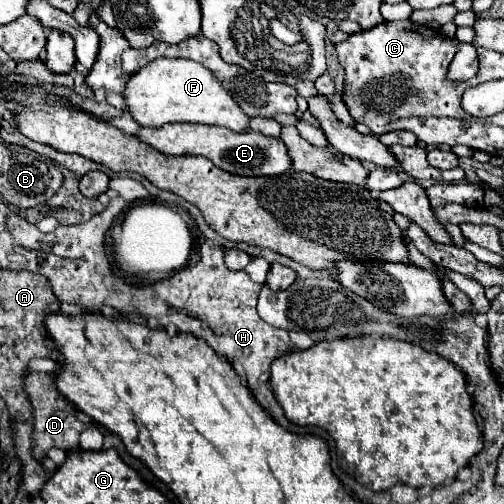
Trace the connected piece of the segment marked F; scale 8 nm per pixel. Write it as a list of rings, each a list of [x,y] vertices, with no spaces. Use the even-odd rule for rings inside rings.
[[[156,58],[132,74],[122,94],[130,116],[152,128],[162,128],[170,122],[194,122],[224,126],[234,132],[248,130],[248,116],[240,110],[234,98],[220,86],[220,80],[202,64],[184,58]]]

